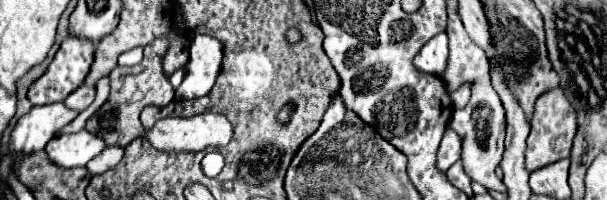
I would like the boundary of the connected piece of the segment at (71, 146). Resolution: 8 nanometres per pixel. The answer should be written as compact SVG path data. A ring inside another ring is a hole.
M86 129L72 133L72 135L58 135L52 139L50 145L46 145L48 159L54 165L60 165L62 169L72 169L72 167L86 167L86 163L96 157L106 143L88 133Z

